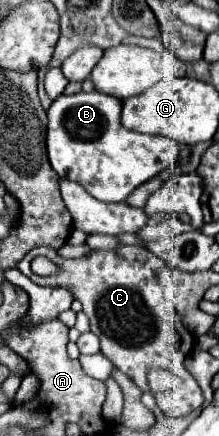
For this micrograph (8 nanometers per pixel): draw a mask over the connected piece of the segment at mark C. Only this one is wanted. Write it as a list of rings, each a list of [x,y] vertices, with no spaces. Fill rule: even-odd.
[[[41,246],[29,252],[17,264],[17,268],[39,286],[67,286],[69,290],[73,290],[75,298],[83,304],[83,312],[89,318],[91,332],[97,334],[97,338],[101,340],[101,352],[121,372],[125,372],[133,382],[137,382],[143,392],[149,390],[147,372],[151,368],[167,368],[181,376],[183,392],[171,390],[167,394],[155,394],[163,396],[163,400],[157,400],[157,404],[167,416],[185,416],[203,404],[201,388],[197,400],[197,384],[187,374],[187,370],[183,370],[183,360],[193,350],[195,336],[183,326],[177,310],[173,310],[173,304],[165,300],[163,288],[157,280],[157,270],[165,268],[165,264],[153,252],[141,246],[121,246],[117,252],[95,250],[91,256],[79,260],[65,260],[53,248]],[[35,256],[49,258],[53,264],[57,264],[59,272],[53,276],[33,274],[31,260]]]

